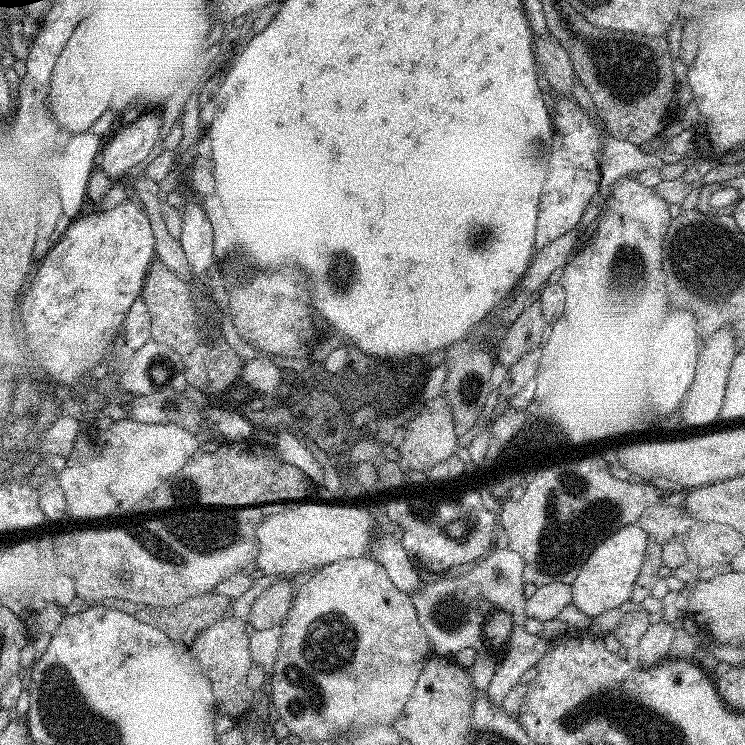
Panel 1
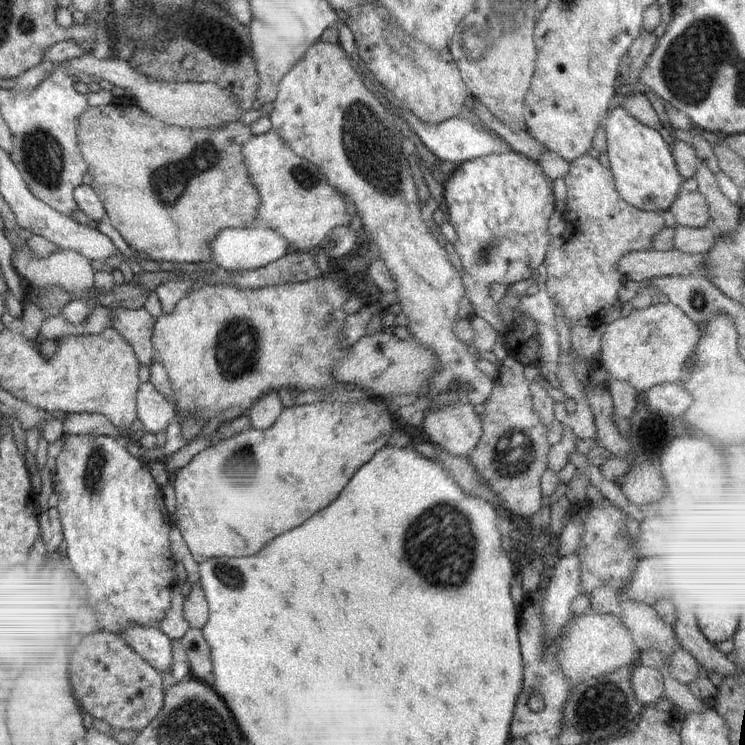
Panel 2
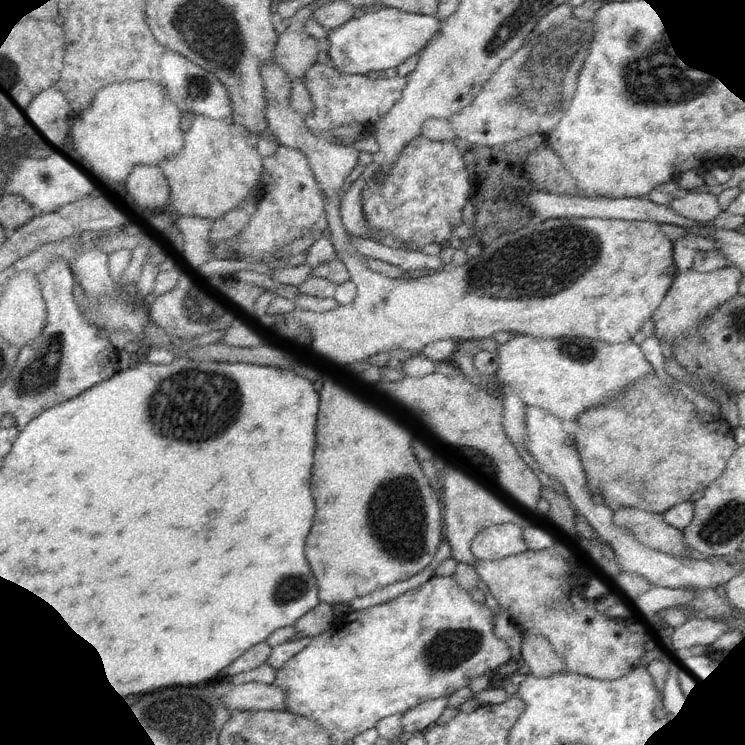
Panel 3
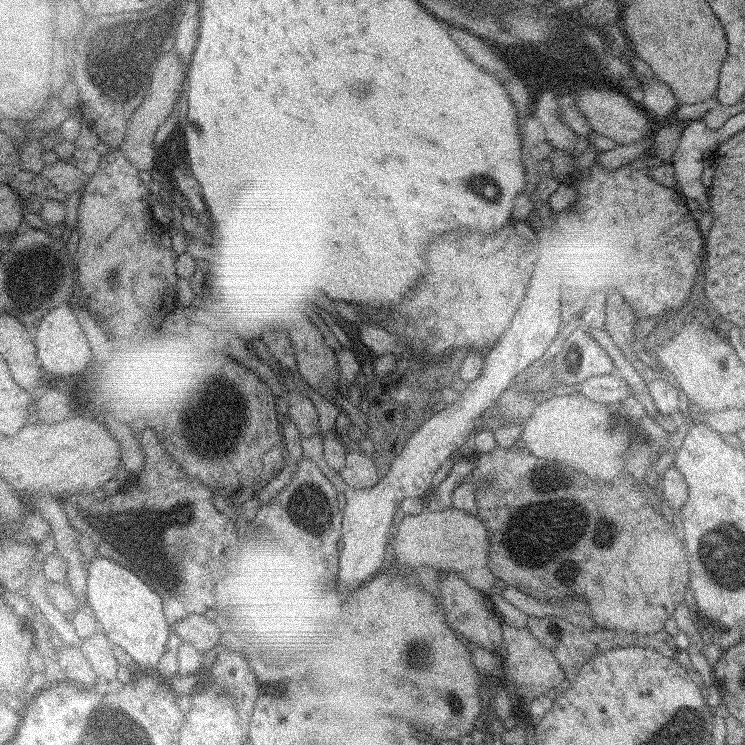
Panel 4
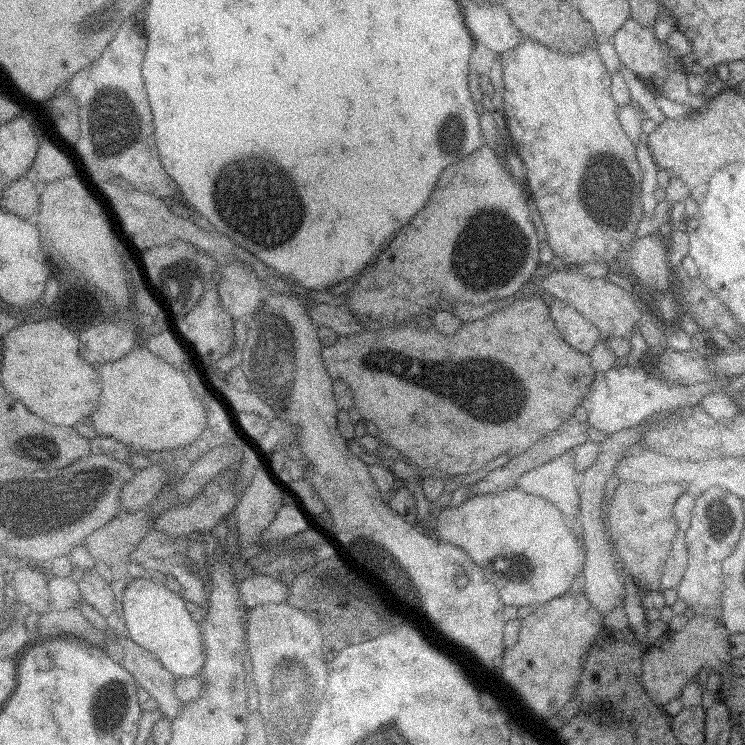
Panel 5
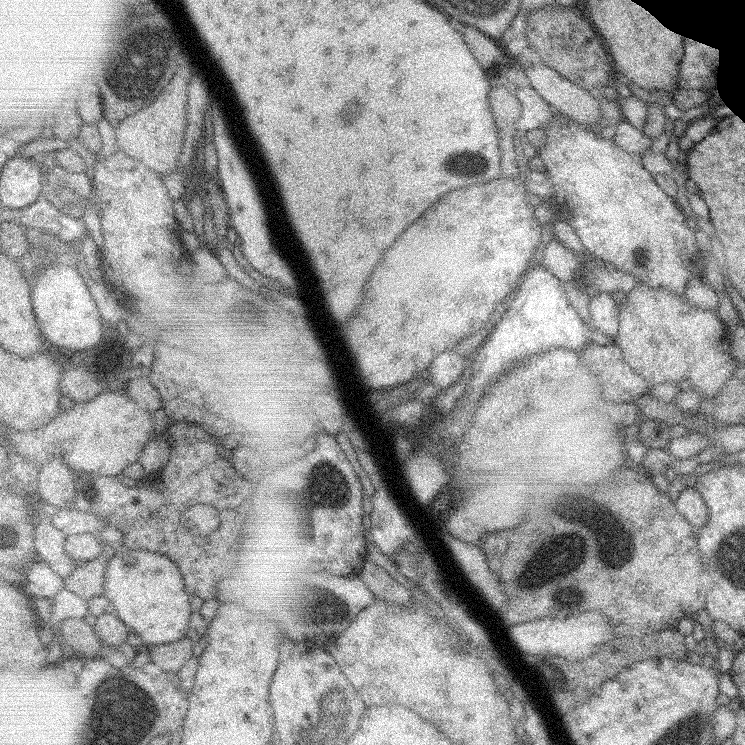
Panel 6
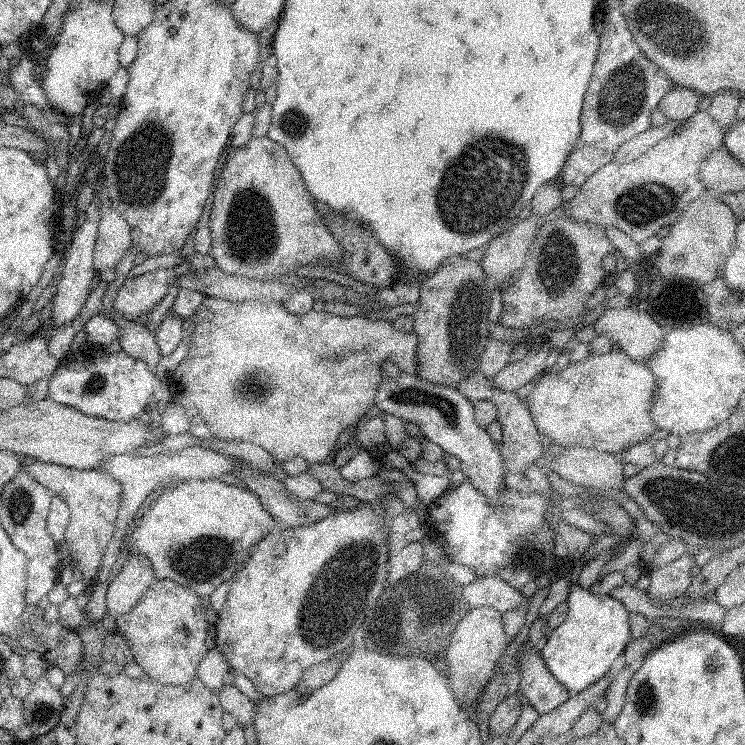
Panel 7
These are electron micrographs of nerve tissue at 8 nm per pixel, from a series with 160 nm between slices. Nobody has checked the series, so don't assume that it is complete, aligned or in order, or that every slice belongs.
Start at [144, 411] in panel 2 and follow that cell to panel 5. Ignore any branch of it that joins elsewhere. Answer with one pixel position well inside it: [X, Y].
[575, 330]

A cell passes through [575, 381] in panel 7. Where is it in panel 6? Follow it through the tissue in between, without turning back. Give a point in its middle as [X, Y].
[107, 437]

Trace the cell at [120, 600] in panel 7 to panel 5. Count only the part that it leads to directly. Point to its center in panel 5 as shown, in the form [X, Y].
[602, 584]

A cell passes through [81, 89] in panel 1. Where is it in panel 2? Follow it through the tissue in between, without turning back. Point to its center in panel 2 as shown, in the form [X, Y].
[46, 732]

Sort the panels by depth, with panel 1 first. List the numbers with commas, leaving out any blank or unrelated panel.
1, 4, 6, 2, 3, 5, 7

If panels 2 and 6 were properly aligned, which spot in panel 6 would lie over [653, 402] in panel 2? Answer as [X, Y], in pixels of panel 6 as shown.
[106, 370]

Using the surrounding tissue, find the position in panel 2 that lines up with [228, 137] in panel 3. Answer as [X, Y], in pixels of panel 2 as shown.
[655, 319]

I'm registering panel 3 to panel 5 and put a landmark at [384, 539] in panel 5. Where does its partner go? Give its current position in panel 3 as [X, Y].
[479, 304]

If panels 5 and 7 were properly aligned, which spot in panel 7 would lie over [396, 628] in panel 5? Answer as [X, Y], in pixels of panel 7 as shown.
[369, 645]

